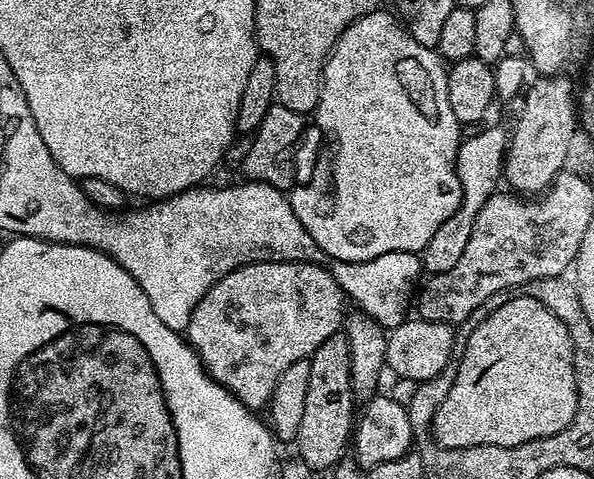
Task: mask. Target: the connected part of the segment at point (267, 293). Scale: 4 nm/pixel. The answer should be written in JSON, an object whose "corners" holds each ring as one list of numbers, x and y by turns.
{"corners":[[310,261,300,263,248,263,223,277,195,305,187,328,190,347,201,358,201,364,209,376,223,385,244,407,250,409,268,408,271,393,284,371,295,365,295,361,308,359,327,341,327,337,342,330,346,318,347,299,340,286,329,272,328,266]]}

